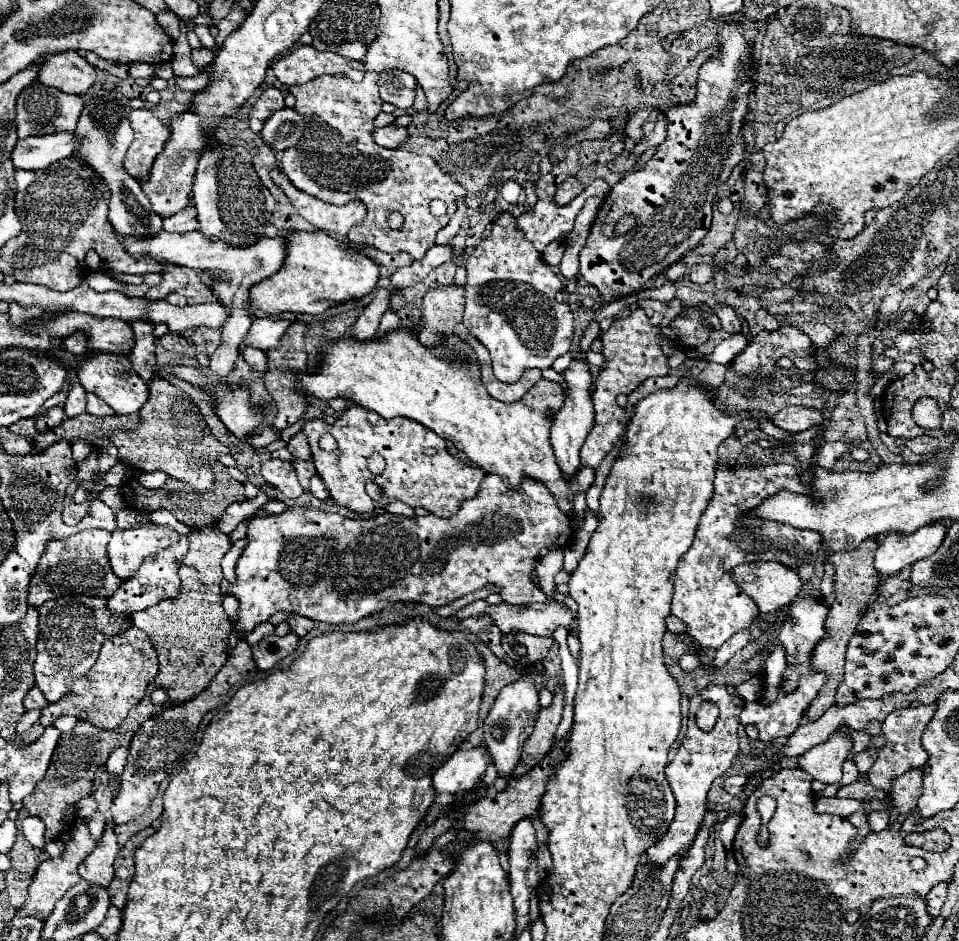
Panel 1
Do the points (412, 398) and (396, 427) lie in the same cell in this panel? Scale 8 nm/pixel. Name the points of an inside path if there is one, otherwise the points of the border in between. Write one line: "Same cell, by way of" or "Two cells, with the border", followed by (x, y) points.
Two cells, with the border (354, 405), (374, 410), (379, 416), (387, 420), (396, 417), (410, 418), (430, 428), (435, 434), (438, 434), (447, 441)

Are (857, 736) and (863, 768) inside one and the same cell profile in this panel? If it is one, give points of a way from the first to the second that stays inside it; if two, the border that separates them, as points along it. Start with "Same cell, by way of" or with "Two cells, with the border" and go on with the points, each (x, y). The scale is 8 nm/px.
Two cells, with the border (853, 761), (857, 754), (860, 754), (861, 752), (863, 752), (863, 750), (867, 749)

